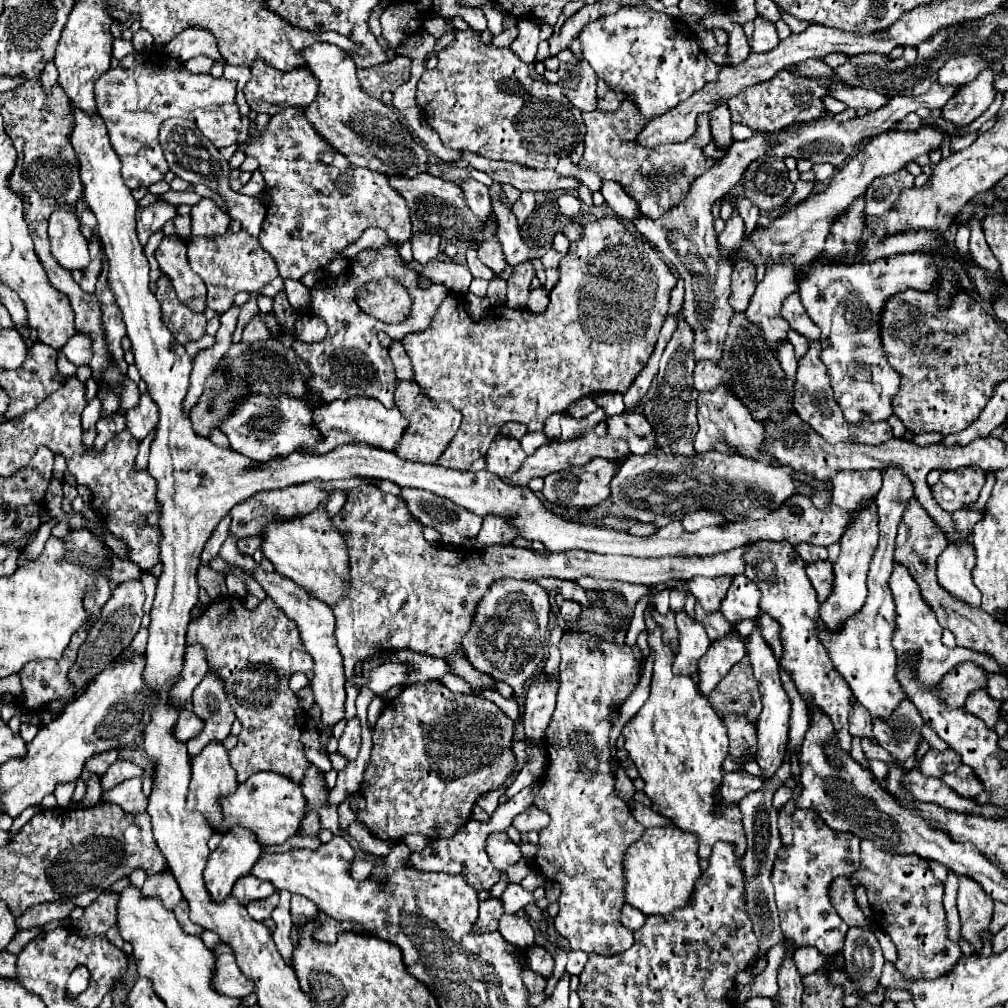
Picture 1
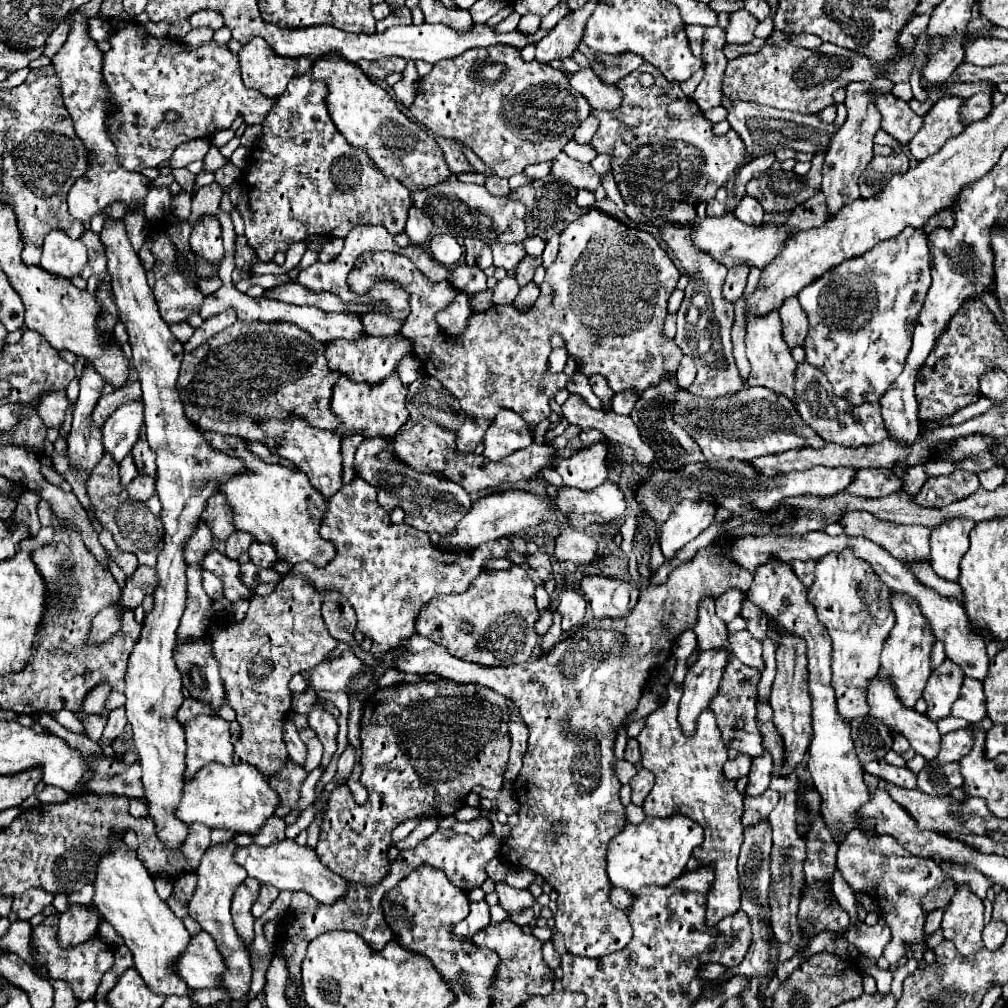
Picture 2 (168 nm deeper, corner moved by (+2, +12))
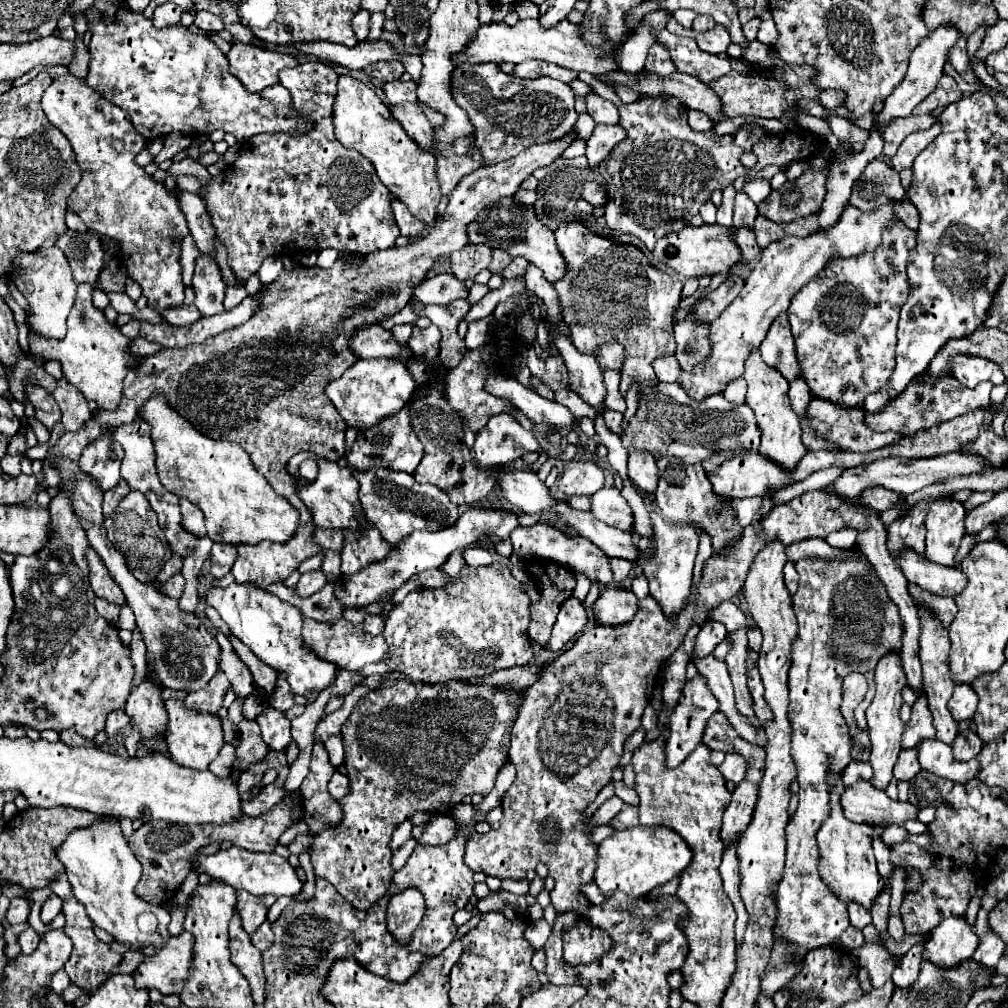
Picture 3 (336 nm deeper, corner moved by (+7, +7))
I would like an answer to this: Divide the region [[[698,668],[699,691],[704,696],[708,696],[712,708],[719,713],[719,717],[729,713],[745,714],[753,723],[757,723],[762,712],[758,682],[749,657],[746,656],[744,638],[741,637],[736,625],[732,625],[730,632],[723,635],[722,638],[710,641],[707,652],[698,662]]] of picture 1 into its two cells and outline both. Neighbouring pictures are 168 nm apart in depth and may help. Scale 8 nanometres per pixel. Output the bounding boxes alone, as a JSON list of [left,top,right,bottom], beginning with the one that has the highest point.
[[698,625,746,696],[708,656,762,723]]

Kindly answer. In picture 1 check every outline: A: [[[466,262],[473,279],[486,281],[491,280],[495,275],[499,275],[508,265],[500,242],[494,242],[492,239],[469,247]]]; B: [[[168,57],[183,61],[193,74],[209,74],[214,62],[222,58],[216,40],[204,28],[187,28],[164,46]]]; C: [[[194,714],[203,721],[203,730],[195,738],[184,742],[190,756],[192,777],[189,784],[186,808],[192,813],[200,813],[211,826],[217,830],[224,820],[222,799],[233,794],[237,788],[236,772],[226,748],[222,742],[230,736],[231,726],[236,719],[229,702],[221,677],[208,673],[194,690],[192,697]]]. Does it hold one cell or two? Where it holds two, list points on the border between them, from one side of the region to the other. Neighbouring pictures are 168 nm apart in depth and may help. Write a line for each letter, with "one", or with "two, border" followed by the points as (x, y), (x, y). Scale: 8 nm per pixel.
A: two, border (473, 245), (476, 255), (496, 274)
B: two, border (184, 62), (195, 55), (201, 54), (205, 55), (212, 63)
C: two, border (221, 742), (216, 740), (210, 741), (191, 759)

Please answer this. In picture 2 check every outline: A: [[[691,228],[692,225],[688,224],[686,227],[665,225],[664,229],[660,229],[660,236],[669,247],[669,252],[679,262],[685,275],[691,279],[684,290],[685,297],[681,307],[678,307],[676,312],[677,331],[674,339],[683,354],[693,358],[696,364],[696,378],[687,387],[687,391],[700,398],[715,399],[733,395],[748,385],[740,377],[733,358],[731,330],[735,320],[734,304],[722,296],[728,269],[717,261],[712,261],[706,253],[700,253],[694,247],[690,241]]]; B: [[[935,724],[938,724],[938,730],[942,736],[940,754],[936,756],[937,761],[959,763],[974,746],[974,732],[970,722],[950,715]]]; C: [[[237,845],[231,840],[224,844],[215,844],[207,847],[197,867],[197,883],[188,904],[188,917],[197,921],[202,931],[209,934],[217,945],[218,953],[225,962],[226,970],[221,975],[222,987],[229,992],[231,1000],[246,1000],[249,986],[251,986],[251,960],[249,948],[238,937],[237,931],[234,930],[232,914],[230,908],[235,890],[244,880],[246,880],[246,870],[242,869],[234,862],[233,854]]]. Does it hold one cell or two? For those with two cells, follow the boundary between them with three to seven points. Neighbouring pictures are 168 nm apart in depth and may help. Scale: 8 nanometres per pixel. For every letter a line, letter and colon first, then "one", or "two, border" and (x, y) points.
A: one
B: two, border (970, 728), (957, 728), (948, 731), (942, 736)
C: one

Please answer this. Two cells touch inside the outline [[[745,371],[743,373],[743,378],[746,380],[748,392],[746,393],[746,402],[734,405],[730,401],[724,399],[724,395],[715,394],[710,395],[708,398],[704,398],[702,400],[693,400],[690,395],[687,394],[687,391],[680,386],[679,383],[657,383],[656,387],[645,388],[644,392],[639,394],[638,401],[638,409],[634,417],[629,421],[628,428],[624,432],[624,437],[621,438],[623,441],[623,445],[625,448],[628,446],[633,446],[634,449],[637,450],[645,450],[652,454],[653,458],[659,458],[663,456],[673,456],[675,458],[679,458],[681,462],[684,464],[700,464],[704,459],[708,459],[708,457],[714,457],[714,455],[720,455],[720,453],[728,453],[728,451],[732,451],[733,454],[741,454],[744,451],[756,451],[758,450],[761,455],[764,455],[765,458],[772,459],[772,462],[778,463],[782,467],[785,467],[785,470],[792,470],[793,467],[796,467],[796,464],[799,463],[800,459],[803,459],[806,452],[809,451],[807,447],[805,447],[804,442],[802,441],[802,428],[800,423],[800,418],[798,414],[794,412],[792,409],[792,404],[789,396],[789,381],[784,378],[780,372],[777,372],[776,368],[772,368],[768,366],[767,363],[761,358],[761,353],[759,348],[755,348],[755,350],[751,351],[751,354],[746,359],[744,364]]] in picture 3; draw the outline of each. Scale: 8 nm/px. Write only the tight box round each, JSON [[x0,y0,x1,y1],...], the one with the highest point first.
[[743,348,809,470],[621,382,761,464]]

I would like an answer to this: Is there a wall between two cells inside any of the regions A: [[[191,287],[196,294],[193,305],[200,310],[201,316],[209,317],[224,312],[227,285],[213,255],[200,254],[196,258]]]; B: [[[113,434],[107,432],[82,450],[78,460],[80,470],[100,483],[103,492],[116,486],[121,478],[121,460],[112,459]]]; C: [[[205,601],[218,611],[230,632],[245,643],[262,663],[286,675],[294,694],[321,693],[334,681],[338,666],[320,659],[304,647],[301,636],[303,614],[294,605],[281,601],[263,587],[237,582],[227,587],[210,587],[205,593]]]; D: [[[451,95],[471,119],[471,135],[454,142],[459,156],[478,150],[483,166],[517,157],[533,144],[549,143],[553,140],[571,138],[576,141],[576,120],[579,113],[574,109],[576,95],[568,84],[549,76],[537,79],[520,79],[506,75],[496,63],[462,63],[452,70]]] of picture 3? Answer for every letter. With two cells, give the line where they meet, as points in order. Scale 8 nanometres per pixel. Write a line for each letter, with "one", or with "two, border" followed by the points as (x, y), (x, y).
A: one
B: one
C: one
D: one

